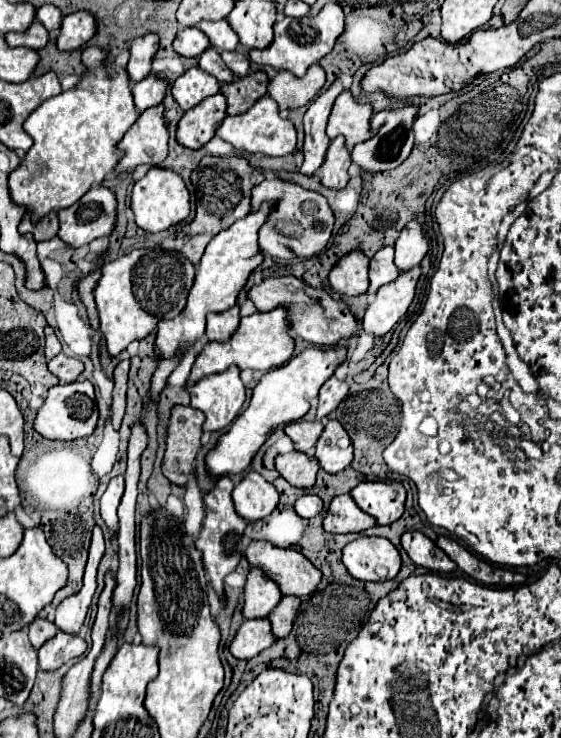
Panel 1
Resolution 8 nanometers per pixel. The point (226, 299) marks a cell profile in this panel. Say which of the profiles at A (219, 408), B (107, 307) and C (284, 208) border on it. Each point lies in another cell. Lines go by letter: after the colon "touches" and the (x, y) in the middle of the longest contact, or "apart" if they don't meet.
A: apart
B: touches (185, 303)
C: touches (265, 221)

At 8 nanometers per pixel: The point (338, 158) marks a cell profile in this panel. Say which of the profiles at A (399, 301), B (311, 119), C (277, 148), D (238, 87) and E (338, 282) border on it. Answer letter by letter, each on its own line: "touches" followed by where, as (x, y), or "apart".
A: apart
B: touches (324, 158)
C: apart
D: apart
E: apart

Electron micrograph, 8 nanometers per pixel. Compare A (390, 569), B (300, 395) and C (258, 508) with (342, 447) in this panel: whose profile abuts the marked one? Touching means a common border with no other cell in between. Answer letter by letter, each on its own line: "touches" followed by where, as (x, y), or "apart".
A: apart
B: apart
C: apart

